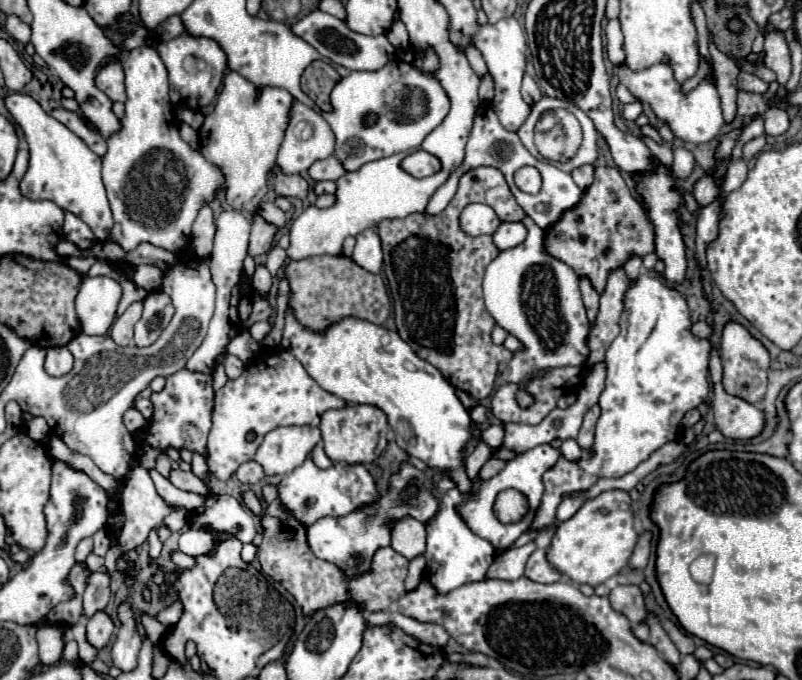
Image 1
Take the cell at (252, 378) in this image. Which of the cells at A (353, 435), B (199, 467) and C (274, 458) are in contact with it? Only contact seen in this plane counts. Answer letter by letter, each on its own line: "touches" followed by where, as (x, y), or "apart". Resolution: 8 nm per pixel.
A: touches (330, 409)
B: touches (208, 465)
C: touches (280, 426)

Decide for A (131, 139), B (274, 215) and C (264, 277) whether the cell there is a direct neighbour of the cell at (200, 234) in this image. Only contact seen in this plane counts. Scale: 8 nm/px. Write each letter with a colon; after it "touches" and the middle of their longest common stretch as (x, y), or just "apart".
A: touches (195, 219)
B: apart
C: apart

